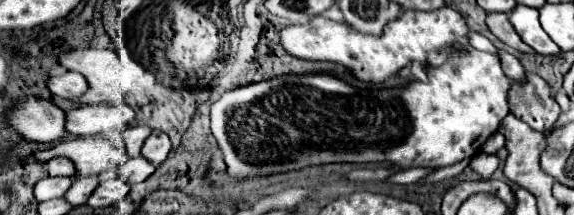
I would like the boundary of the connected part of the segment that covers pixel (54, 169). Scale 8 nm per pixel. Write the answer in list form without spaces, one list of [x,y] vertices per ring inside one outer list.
[[[53,157],[51,161],[47,161],[47,173],[57,177],[57,175],[65,175],[65,177],[73,177],[75,175],[75,167],[67,157]]]

